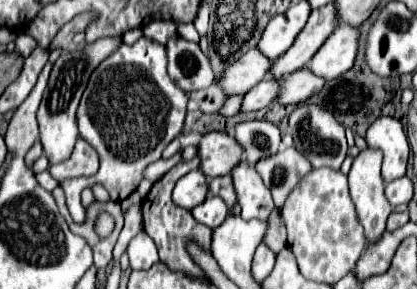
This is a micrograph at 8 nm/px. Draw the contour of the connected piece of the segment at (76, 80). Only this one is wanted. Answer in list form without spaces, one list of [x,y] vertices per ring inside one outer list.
[[[101,38],[95,40],[93,44],[83,44],[81,48],[67,50],[63,52],[57,62],[53,64],[49,84],[45,88],[45,96],[41,100],[41,106],[37,110],[37,120],[39,120],[39,130],[41,130],[41,142],[43,142],[43,152],[49,158],[49,164],[57,164],[61,160],[67,160],[69,154],[73,152],[73,146],[79,138],[77,132],[77,120],[75,112],[81,100],[81,94],[85,90],[85,84],[89,82],[91,72],[117,48],[121,46],[121,40],[117,38]]]

